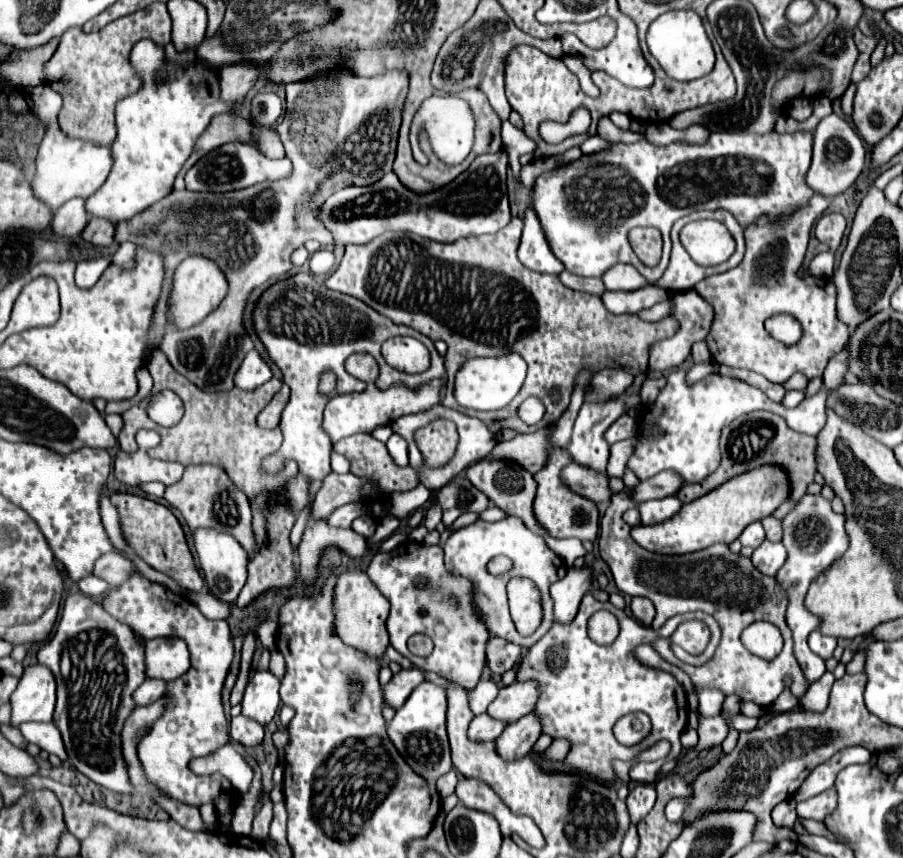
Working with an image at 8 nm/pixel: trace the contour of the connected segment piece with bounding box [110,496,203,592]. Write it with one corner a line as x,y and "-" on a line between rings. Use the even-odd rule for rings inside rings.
111,496
113,506
119,510
123,534
129,542
129,546
155,570
171,576
183,590
199,592
203,588
203,578
199,576
199,570
193,562
193,556
187,548
185,534
181,530
181,524
173,516
173,512
153,500
147,500
143,496

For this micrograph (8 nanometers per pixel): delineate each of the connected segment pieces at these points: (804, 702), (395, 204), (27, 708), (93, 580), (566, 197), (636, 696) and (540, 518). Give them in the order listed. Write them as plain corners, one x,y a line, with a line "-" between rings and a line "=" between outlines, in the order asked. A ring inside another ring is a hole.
825,672
825,676
821,680
817,680
809,686
807,694
801,698
801,706
805,710
811,710
811,712
823,712
827,708
833,682
835,682
833,672
=
507,152
499,154
481,154
473,160
473,164
459,174
449,184
435,188
431,192
417,194
409,188
405,188
395,172
385,174
379,182
371,186
349,186
339,192
335,192
321,210
321,220
325,226
333,232
337,244
369,244
375,236
381,236
383,232
413,232
423,238
435,240
435,242
457,242
459,238
467,236
483,236
483,234
495,234
501,228
505,228
511,220
509,202
507,202
=
35,664
25,668
17,690
11,696
11,724
19,726
23,722
35,720
35,722
51,722
53,710
55,710
55,676
45,668
43,664
=
87,576
87,578
79,580
79,588
83,594
87,594
91,598
101,598
109,590
109,584
97,576
=
715,132
705,144
669,144
653,146
641,138
635,143
615,143
607,150
583,156
563,168
547,172
537,178
533,190
533,208
545,230
547,242
553,254
563,262
565,270
577,276
603,276
611,266
625,262
633,264
649,284
657,284
659,276
669,264
671,238
669,230
675,220
695,210
719,210
725,208
735,216
741,228
751,226
757,218
789,218
793,212
813,196
813,190
805,182
805,174
811,164
811,134
737,134
-
633,226
655,226
663,234
663,258
657,266
645,266
627,242
627,232
=
587,592
581,600
575,620
567,626
553,624
551,630
523,656
523,662
517,672
517,680
533,678
541,684
541,694
539,694
535,712
541,718
545,734
549,734
553,738
569,738
571,740
571,750
565,758
569,764
569,770
585,772
593,778
609,782
615,778
613,768
611,768
613,758
631,762
631,760
635,760
637,754
651,748
659,740
667,740
671,744
671,752
665,758
655,760
655,762
635,762
629,770
629,778
633,782
649,782
651,784
659,778
661,766
667,760
677,758
681,754
683,746
679,742
679,736
687,728
687,714
689,714
687,694
677,684
677,680
673,676
669,676
667,672
651,670
651,668
639,664
633,656
633,648
643,642
653,642
657,638
671,636
675,632
675,628
687,620
705,622
707,628
711,630
711,640
703,654
693,656
681,648
679,658
683,662
699,666
699,664
705,664
713,656
713,652
719,644
719,638
721,638
721,630
713,616
703,614
703,612
679,614
679,616
673,616
669,622
665,622
663,628
653,630
653,628
643,626
641,622
633,620
631,616
627,616
623,610
615,608
613,604
609,604
609,602
603,604
603,602
595,600
593,594
-
603,608
607,608
611,614
617,616
619,628
621,628
617,640
609,646
599,646
587,636
587,620
597,610
603,610
-
679,692
681,692
681,696
679,696
-
629,712
645,712
651,718
655,736
649,736
641,744
635,744
635,746
619,744
613,736
613,726
619,718
623,718
=
557,448
545,468
535,474
535,480
537,480
537,496
535,496
535,504
533,504
533,512
535,512
535,520
537,524
553,538
579,538
581,542
589,540
593,542
599,534
599,512
597,512
597,506
591,502
591,500
585,500
581,496
577,496
575,492
571,492
559,478
561,470
569,464
569,454
563,450
563,448

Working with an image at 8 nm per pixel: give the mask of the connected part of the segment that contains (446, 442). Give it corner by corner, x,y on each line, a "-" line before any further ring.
447,420
435,422
439,422
439,430
437,428
423,430
423,462
429,468
445,466
455,456
457,450
455,424
449,424

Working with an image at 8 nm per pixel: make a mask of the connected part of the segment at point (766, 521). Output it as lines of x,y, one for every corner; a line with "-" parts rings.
767,516
767,518
763,518
761,522
763,522
763,526
765,526
767,538
773,540
773,542
779,542
781,536
783,536
783,532
781,532
781,520
775,518
775,516

